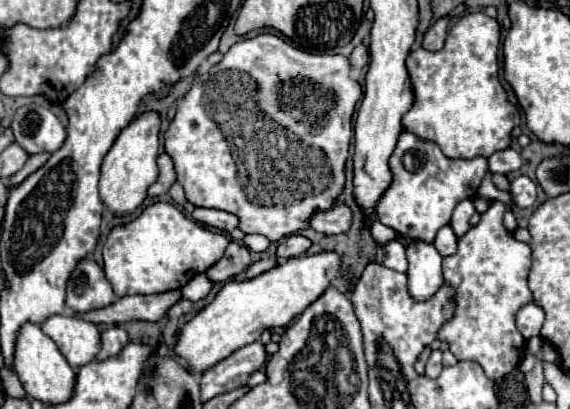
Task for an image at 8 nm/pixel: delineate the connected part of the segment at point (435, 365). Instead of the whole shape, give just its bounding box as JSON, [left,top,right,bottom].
[425,350,443,380]

